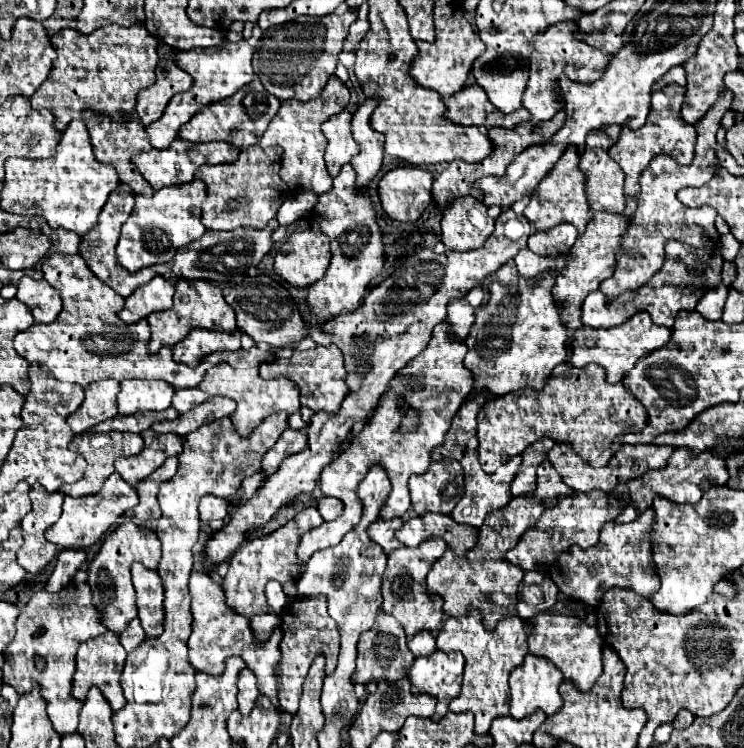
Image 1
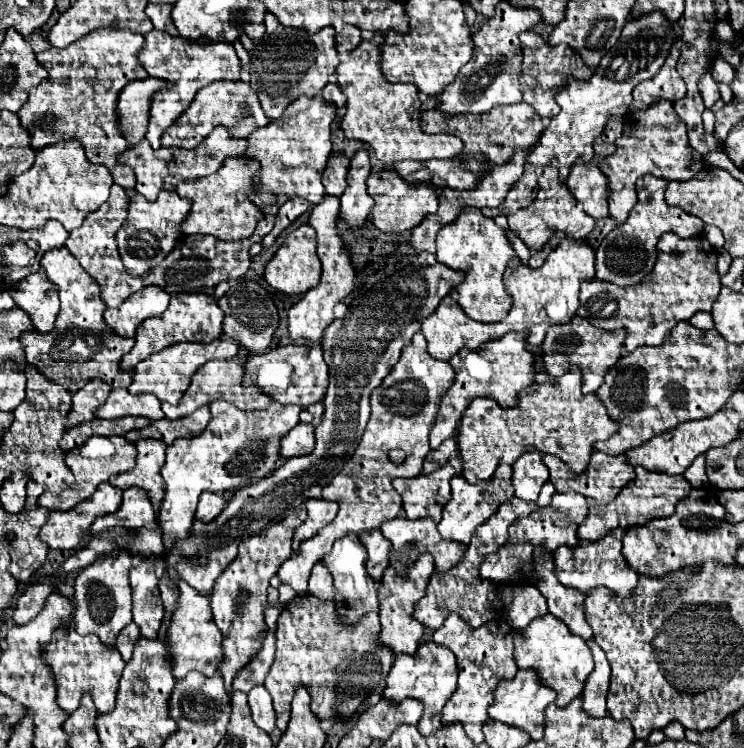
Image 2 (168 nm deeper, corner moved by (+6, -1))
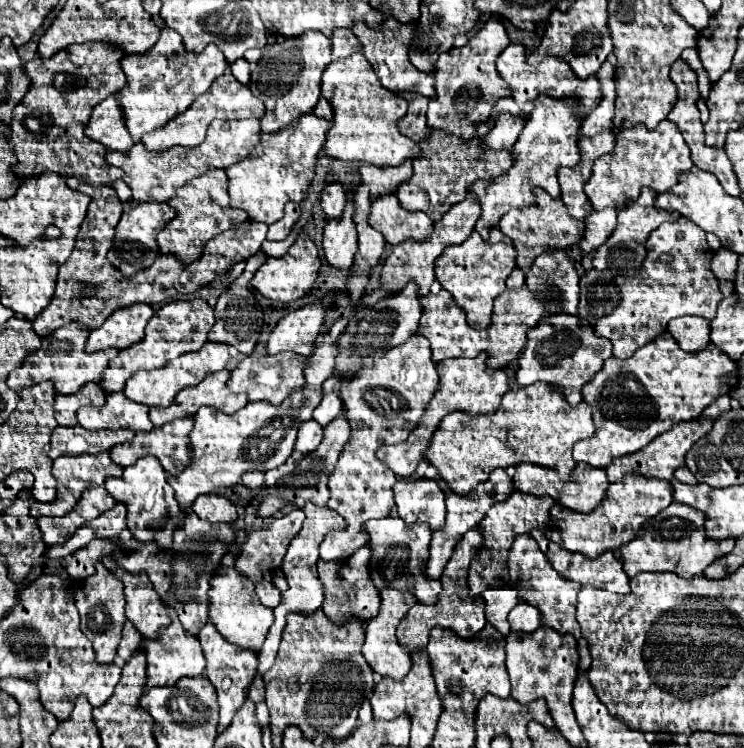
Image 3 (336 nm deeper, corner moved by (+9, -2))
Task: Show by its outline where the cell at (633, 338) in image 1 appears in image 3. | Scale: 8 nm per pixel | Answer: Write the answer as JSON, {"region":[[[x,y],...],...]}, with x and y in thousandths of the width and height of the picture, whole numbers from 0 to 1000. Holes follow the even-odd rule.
{"region":[[[746,418],[727,426],[727,432],[716,437],[716,443],[711,443],[708,453],[711,456],[703,467],[703,475],[698,477],[695,512],[700,517],[708,517],[722,509],[751,515],[767,541],[781,539],[781,517],[792,512],[792,507],[797,507],[797,501],[808,496],[810,485],[821,477],[819,453],[800,451],[797,437],[792,437],[792,432],[784,432],[773,421],[762,418]]]}

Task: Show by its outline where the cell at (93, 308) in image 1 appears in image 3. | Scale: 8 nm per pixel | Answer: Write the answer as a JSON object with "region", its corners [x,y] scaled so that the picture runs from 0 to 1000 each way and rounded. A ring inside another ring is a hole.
{"region":[[[93,432],[93,437],[82,437],[82,440],[71,443],[71,448],[63,448],[58,453],[55,467],[52,469],[44,469],[34,480],[34,488],[42,488],[47,493],[55,493],[52,509],[71,509],[77,525],[82,525],[82,528],[93,528],[98,523],[106,523],[120,509],[136,512],[136,501],[138,501],[141,491],[147,488],[147,483],[155,477],[157,467],[149,464],[149,467],[130,469],[130,472],[120,475],[112,467],[117,451],[120,451],[120,443],[114,443],[114,437],[109,437],[106,432]]]}

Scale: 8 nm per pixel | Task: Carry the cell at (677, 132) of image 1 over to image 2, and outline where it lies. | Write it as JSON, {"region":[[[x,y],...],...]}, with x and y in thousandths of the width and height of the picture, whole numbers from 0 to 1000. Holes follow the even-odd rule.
{"region":[[[882,136],[871,147],[855,147],[839,166],[836,182],[828,187],[828,203],[812,211],[804,225],[817,238],[817,289],[828,299],[839,299],[847,281],[855,273],[855,241],[860,235],[876,233],[898,243],[930,241],[946,222],[941,206],[930,201],[922,182],[922,168],[903,144],[903,136]]]}

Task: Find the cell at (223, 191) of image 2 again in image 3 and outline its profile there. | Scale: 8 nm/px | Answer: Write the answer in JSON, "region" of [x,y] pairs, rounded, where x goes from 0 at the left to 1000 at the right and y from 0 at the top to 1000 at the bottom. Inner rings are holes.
{"region":[[[281,226],[276,234],[254,242],[249,250],[243,250],[238,255],[238,261],[227,269],[227,274],[238,282],[238,287],[211,314],[214,336],[235,338],[241,346],[254,352],[270,341],[270,336],[281,320],[297,314],[308,303],[321,303],[324,298],[329,298],[335,293],[335,287],[329,287],[329,282],[313,279],[308,274],[305,247],[308,247],[308,237],[302,229]]]}

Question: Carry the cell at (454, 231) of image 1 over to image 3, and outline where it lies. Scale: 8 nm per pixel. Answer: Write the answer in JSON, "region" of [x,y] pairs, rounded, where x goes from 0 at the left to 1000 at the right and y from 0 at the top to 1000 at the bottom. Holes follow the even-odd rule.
{"region":[[[665,303],[657,311],[657,320],[652,322],[638,309],[618,328],[602,329],[585,352],[585,368],[595,386],[601,386],[612,402],[628,402],[614,405],[628,418],[628,432],[638,440],[652,440],[660,432],[663,424],[663,402],[665,397],[679,389],[679,373],[692,360],[692,336],[690,325],[673,314],[673,309]]]}

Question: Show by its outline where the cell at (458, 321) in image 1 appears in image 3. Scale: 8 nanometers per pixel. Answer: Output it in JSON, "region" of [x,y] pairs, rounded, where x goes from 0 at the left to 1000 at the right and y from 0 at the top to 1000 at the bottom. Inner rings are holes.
{"region":[[[708,384],[679,386],[665,400],[665,426],[655,440],[637,440],[625,429],[625,418],[609,405],[603,389],[593,386],[590,392],[577,392],[566,400],[569,421],[563,445],[569,445],[579,459],[582,483],[590,485],[601,477],[641,477],[647,469],[657,472],[657,491],[681,491],[703,469],[708,459],[708,443],[719,437],[730,424],[754,416],[754,400],[749,384],[738,384],[727,394],[716,394]]]}

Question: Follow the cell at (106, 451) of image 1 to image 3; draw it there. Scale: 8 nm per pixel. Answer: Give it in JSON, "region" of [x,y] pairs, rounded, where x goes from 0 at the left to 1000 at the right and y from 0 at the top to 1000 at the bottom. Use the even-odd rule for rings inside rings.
{"region":[[[136,603],[136,608],[95,608],[95,611],[77,611],[71,616],[71,638],[77,640],[77,667],[69,672],[55,672],[55,670],[44,670],[42,672],[42,689],[44,691],[55,691],[55,689],[69,689],[69,691],[82,691],[93,683],[98,683],[103,667],[109,664],[109,659],[117,654],[120,646],[128,648],[138,648],[141,640],[147,635],[160,638],[165,630],[165,624],[160,619],[152,619],[147,603]]]}

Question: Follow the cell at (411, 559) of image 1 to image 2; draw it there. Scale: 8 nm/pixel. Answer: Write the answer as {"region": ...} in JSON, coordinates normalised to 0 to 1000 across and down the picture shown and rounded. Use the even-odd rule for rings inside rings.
{"region":[[[567,741],[559,757],[554,757],[554,762],[548,762],[546,770],[532,770],[530,762],[524,759],[516,762],[516,773],[508,783],[508,802],[511,802],[508,821],[511,821],[511,834],[513,834],[513,842],[508,848],[508,861],[522,866],[527,874],[551,874],[551,877],[559,874],[559,866],[570,848],[570,837],[565,837],[565,832],[554,826],[554,816],[556,816],[556,807],[570,797],[581,765],[583,762],[581,762],[578,741]]]}

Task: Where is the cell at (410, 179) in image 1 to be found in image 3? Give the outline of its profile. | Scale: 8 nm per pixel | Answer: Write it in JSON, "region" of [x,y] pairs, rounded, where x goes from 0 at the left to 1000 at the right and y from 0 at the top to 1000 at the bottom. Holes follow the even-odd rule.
{"region":[[[531,258],[507,261],[499,266],[496,298],[526,328],[536,328],[539,322],[552,317],[566,322],[582,306],[582,293],[577,293],[577,287],[544,282]]]}

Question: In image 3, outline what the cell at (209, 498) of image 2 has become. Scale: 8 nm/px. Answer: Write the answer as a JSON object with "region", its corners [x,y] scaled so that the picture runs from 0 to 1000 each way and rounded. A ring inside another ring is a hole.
{"region":[[[267,662],[257,678],[270,694],[281,699],[297,699],[297,697],[316,697],[319,694],[319,678],[297,664],[297,662]]]}

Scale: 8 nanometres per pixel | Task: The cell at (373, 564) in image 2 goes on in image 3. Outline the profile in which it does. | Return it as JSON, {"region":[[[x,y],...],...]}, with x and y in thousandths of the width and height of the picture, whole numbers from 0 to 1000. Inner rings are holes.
{"region":[[[496,729],[480,734],[477,742],[472,742],[466,747],[466,753],[448,753],[448,750],[429,750],[426,761],[429,761],[429,774],[437,785],[437,801],[431,814],[437,817],[437,822],[445,830],[464,830],[469,825],[483,825],[488,830],[499,828],[507,822],[509,817],[509,790],[507,785],[501,785],[501,777],[496,774]]]}

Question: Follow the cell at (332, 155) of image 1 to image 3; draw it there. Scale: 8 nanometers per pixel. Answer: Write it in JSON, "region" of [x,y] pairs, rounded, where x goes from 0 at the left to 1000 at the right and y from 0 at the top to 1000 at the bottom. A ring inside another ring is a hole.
{"region":[[[442,245],[431,255],[431,277],[442,293],[456,293],[464,277],[464,253],[458,245]]]}

